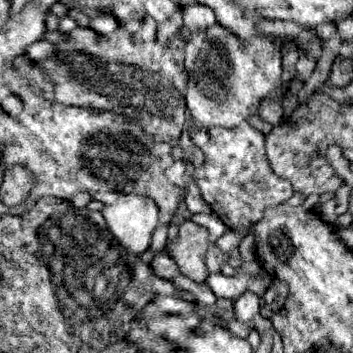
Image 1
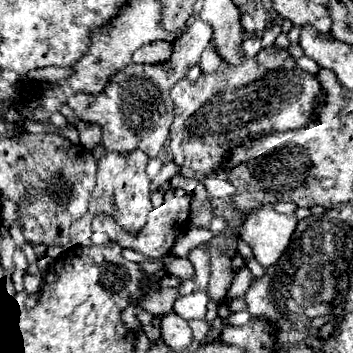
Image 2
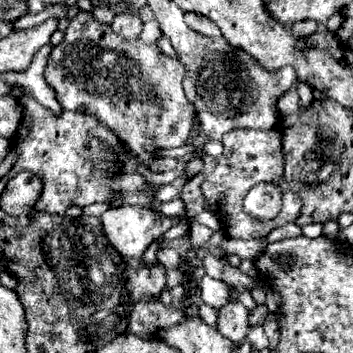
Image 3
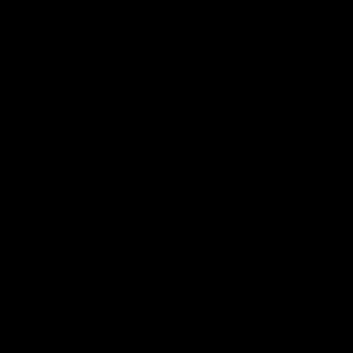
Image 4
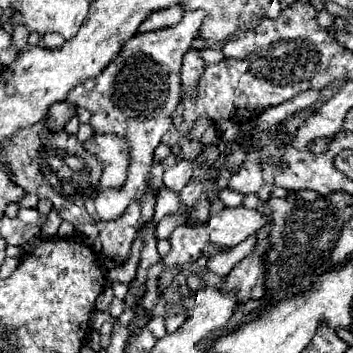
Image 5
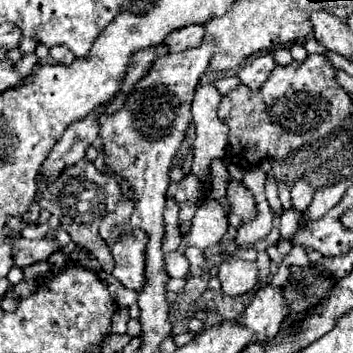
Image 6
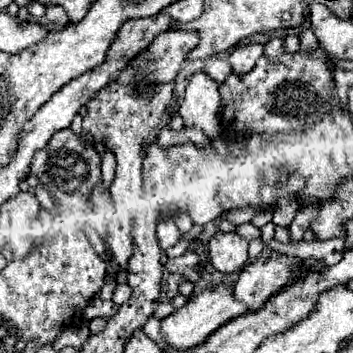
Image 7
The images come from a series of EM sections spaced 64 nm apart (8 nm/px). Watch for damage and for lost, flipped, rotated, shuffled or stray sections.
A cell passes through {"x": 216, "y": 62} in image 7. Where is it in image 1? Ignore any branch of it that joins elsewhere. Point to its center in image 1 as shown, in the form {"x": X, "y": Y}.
{"x": 149, "y": 27}

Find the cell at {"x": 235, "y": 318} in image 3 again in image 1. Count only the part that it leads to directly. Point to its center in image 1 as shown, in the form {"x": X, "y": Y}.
{"x": 246, "y": 308}

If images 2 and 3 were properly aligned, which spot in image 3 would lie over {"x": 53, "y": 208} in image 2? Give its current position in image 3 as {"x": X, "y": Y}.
{"x": 327, "y": 183}

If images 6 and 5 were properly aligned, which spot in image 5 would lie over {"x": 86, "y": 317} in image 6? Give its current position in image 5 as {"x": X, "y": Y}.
{"x": 75, "y": 291}

